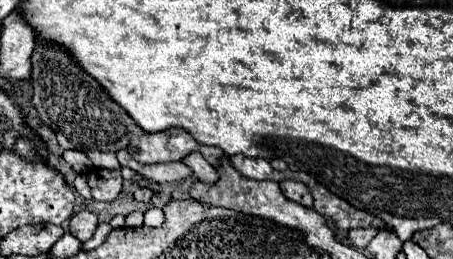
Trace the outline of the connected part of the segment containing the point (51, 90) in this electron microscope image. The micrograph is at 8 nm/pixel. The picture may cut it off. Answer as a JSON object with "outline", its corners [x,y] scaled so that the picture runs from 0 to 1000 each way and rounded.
{"outline":[[[79,166],[71,212],[71,398],[88,436],[88,459],[110,483],[124,514],[128,552],[141,575],[172,575],[172,583],[243,583],[260,591],[278,575],[305,629],[366,629],[366,622],[406,622],[415,591],[442,583],[450,614],[481,645],[494,583],[486,568],[450,568],[428,544],[406,498],[371,498],[358,514],[313,514],[300,475],[265,421],[238,359],[221,336],[212,305],[185,282],[132,181],[88,174]]]}

